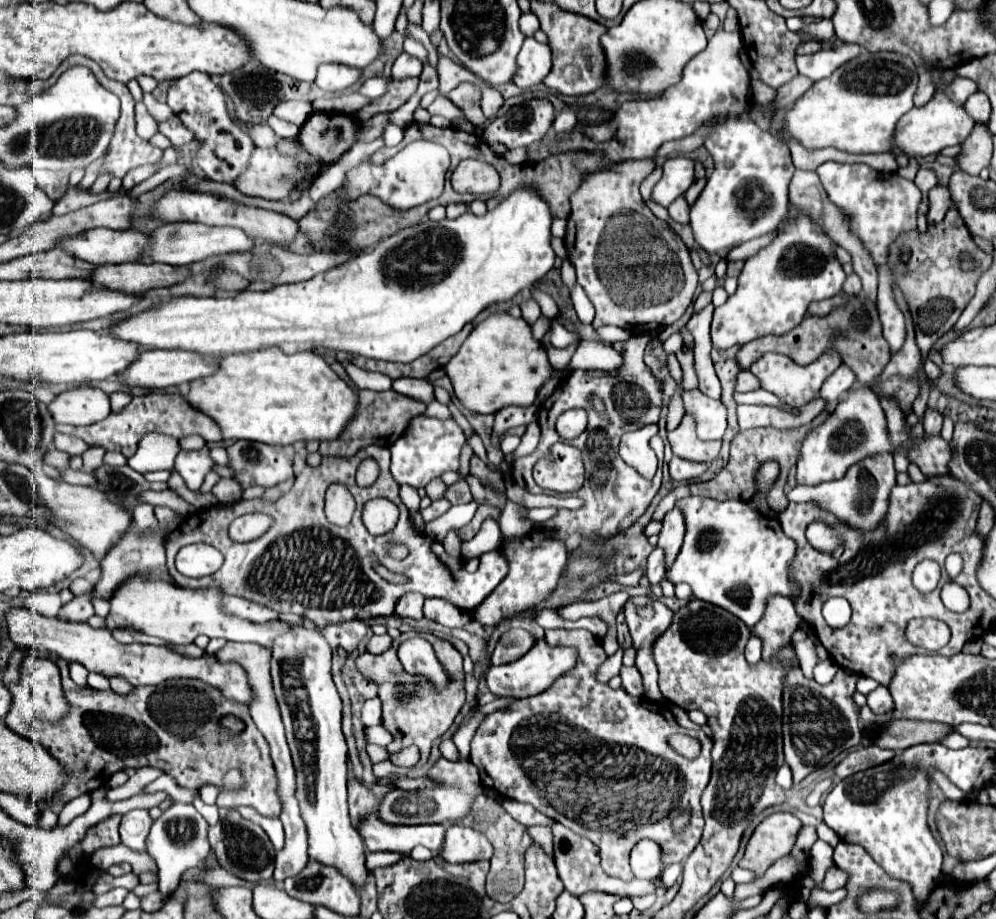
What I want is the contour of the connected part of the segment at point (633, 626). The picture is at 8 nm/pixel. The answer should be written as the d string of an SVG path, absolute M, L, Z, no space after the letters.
M634 596L624 604L626 624L636 650L636 668L640 670L646 686L646 696L662 700L658 690L658 670L650 654L650 642L662 634L672 622L672 610L660 598Z

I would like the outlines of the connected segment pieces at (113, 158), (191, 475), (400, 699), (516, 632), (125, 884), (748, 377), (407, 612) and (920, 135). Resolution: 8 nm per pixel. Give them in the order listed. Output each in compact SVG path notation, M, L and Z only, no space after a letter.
M82 58L82 66L88 66L88 68L92 70L92 74L96 76L96 80L98 80L106 90L110 90L112 94L116 94L116 96L120 98L120 102L122 102L122 116L120 116L120 120L118 120L118 124L116 124L116 132L114 132L114 138L112 138L112 142L110 142L110 148L108 148L108 154L106 154L106 158L104 158L104 166L102 166L102 172L100 172L100 174L110 174L110 176L114 176L114 178L124 178L130 168L136 168L136 166L142 166L142 164L156 164L156 162L162 158L162 150L160 150L160 148L152 148L152 144L150 144L148 140L142 140L142 138L136 134L134 98L132 98L132 94L128 92L126 84L114 82L114 80L110 80L110 78L106 78L106 76L100 72L98 64L92 62L90 58Z
M200 448L194 452L180 452L174 462L174 470L184 478L190 490L198 490L204 482L204 476L212 470L212 460L208 456L208 448Z
M424 634L424 638L432 644L432 648L436 652L436 658L440 660L446 674L450 676L450 682L442 690L436 688L430 680L426 680L422 676L410 676L400 666L398 656L396 656L398 640L394 640L392 646L386 652L382 652L380 656L372 656L372 654L364 652L354 662L358 672L378 686L378 698L382 700L382 726L386 730L390 730L390 734L394 736L394 742L388 744L388 750L402 750L402 748L412 746L412 744L418 746L420 762L418 762L416 768L422 768L428 762L432 742L436 738L440 738L452 726L454 718L458 716L460 708L466 702L464 670L462 670L460 652L450 642L446 642L442 638L436 638L432 634Z
M512 628L498 640L498 644L490 656L490 664L500 666L500 664L514 662L514 660L522 658L530 650L532 644L534 644L532 634L528 634L526 630L520 630L520 628Z
M126 874L126 876L118 876L118 878L114 878L114 880L110 880L110 882L106 882L106 886L108 888L118 888L118 886L122 886L122 888L126 888L126 890L132 890L134 886L138 884L138 876L136 874Z
M742 370L738 374L738 380L736 380L736 392L746 392L746 390L756 390L760 388L760 382L758 378L750 372L750 370Z
M406 594L396 604L396 616L410 618L410 620L422 620L424 618L422 604L424 604L424 598L420 594Z
M938 88L928 104L920 108L912 108L908 114L900 118L898 134L894 138L896 138L896 146L900 146L908 156L928 156L944 150L946 146L962 144L970 136L974 126L976 120L966 112L966 108L962 104L956 104L944 92L944 88Z

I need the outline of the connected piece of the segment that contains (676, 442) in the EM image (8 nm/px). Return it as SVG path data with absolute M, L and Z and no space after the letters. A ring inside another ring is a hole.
M686 414L674 432L668 432L668 440L676 456L692 462L706 462L706 464L710 464L718 456L722 444L722 442L700 440L696 436L696 420L692 414Z

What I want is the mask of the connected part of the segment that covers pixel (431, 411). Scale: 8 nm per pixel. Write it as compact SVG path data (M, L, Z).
M432 400L424 412L424 416L434 416L434 418L440 418L440 420L446 420L446 418L452 418L448 406L440 404L438 400Z

